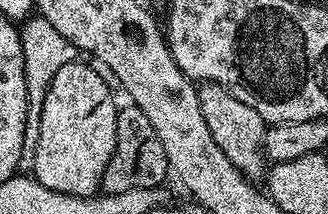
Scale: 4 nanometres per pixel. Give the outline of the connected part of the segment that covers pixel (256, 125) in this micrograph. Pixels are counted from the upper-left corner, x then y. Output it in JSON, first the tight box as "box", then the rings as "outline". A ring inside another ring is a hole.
{"box":[198,82,268,179],"outline":[[[214,82],[198,86],[198,99],[200,112],[204,112],[204,120],[208,124],[208,132],[212,132],[212,140],[220,144],[224,156],[228,156],[228,160],[236,164],[236,168],[245,178],[261,179],[268,169],[268,159],[262,152],[262,141],[268,124],[262,119],[260,112],[236,100],[232,92],[228,92],[222,86],[217,86]]]}

